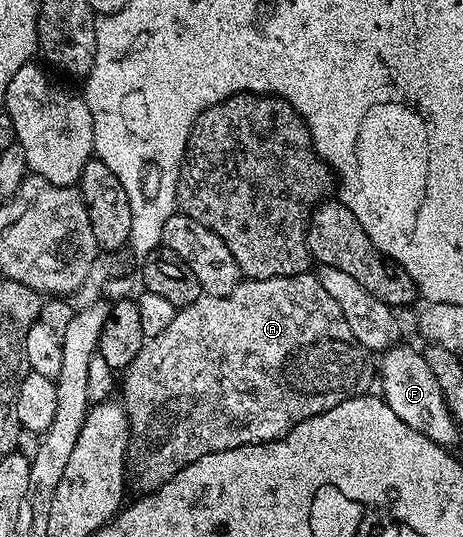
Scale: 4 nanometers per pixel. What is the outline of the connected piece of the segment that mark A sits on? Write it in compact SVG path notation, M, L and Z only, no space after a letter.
M306 273L304 275L288 275L287 277L275 277L274 279L245 279L237 284L237 288L226 295L207 295L201 294L191 305L180 308L175 317L175 321L171 321L171 325L167 325L167 329L163 329L163 333L159 333L159 337L154 339L146 339L143 349L139 349L139 357L135 357L135 361L131 361L129 367L124 368L123 375L125 380L120 380L119 396L120 402L125 409L125 415L129 419L129 446L127 448L127 475L131 480L131 487L137 490L137 493L152 493L158 491L168 479L175 477L175 473L179 473L179 469L183 469L187 465L191 465L199 457L207 457L211 453L219 453L227 449L235 449L236 447L246 447L252 443L269 443L272 439L282 439L285 434L295 425L299 425L303 421L307 421L311 417L323 414L327 409L335 409L335 405L339 405L348 399L354 399L357 395L366 394L370 390L369 387L375 383L375 367L369 364L371 359L370 352L366 351L355 337L355 333L351 333L351 325L347 325L347 321L343 317L343 309L339 309L339 305L335 305L335 297L331 297L331 293L327 293L327 289L323 289L323 285L318 281L316 274Z

